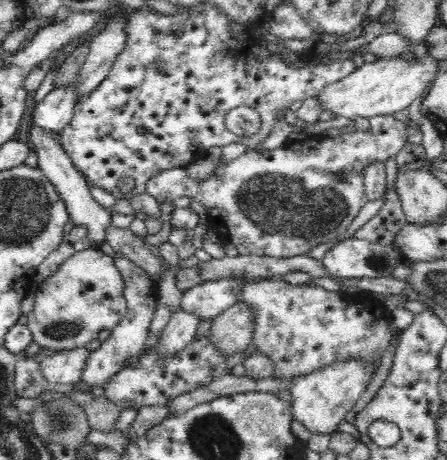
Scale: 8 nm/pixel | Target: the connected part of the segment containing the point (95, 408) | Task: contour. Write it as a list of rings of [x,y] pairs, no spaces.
[[[79,388],[75,390],[72,397],[84,406],[93,430],[107,434],[116,430],[117,420],[122,411],[118,403],[107,397],[96,397],[90,391]]]

